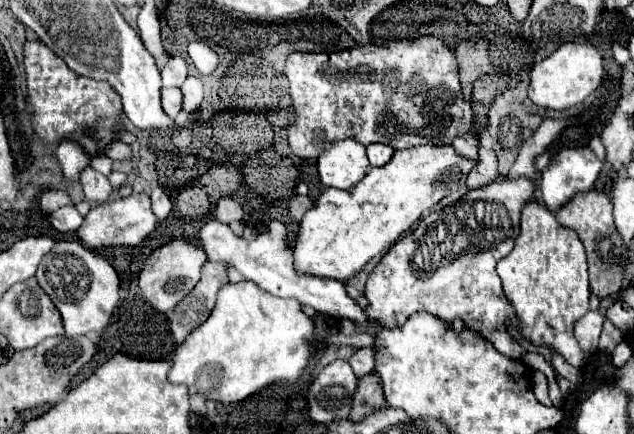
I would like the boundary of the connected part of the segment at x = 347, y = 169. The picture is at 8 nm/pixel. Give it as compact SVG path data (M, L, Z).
M340 140L318 158L318 174L324 186L352 190L368 174L366 148L356 140Z

